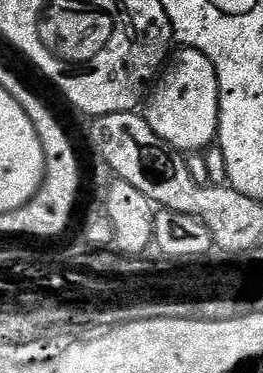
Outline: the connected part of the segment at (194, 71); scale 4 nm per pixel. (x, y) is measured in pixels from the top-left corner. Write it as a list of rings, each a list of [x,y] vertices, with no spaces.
[[[179,48],[161,70],[144,102],[148,127],[152,127],[152,131],[156,131],[156,135],[160,135],[160,139],[168,142],[173,149],[202,151],[215,144],[219,115],[220,87],[212,59],[195,49]]]

